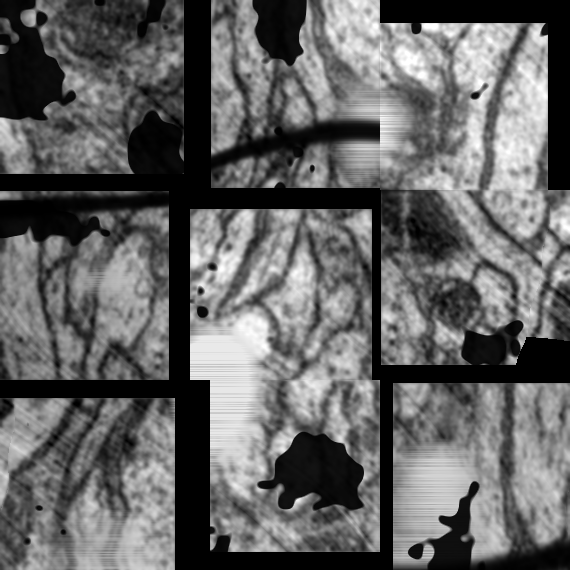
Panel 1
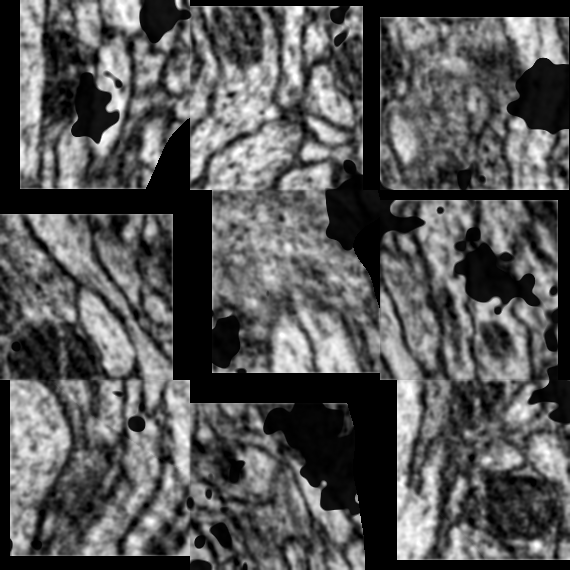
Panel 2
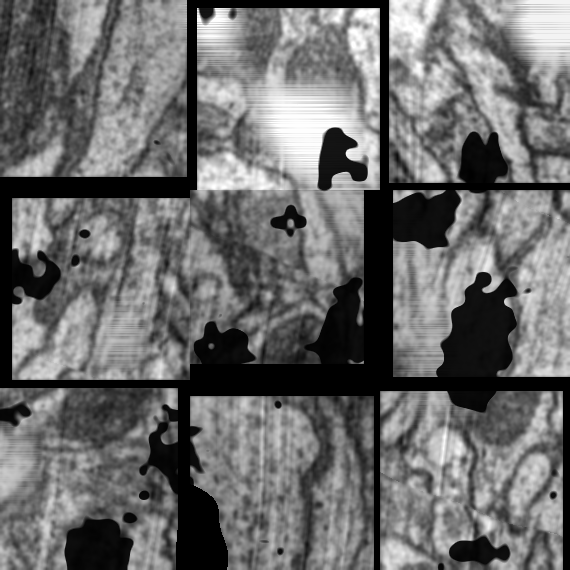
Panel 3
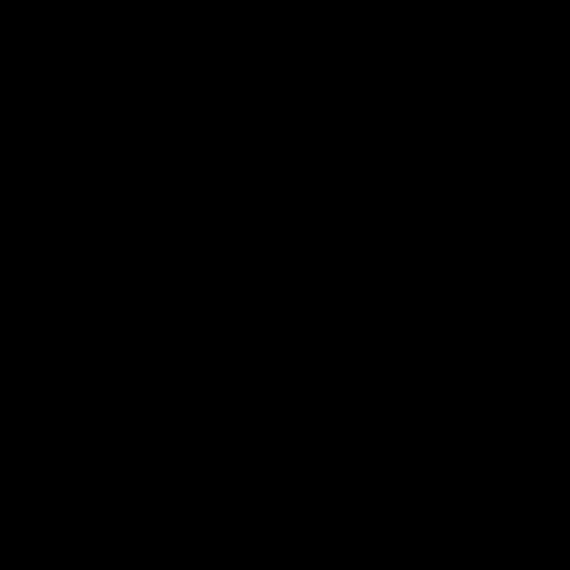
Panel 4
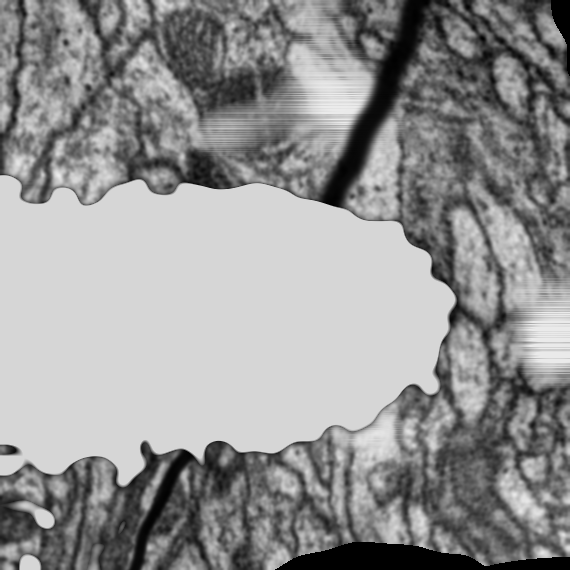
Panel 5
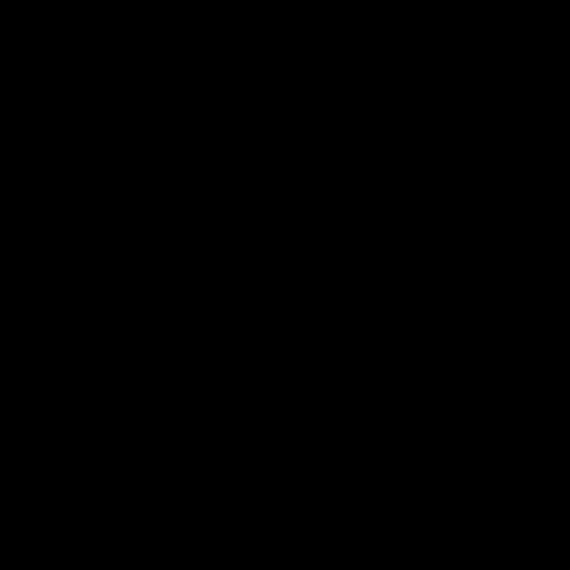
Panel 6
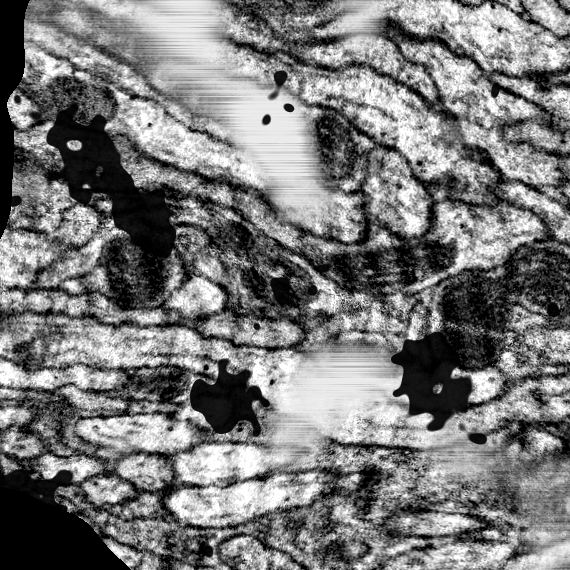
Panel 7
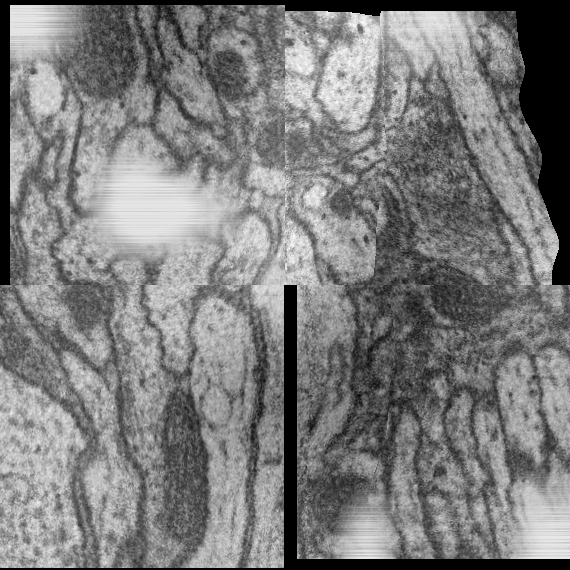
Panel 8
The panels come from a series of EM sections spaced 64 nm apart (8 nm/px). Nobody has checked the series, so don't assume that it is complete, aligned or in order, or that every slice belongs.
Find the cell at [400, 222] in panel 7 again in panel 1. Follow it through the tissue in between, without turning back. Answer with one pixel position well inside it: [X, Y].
[517, 212]

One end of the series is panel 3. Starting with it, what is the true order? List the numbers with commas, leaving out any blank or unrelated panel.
3, 8, 1, 2, 5, 7

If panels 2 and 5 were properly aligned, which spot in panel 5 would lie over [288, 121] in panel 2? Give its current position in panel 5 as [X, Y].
[121, 88]

